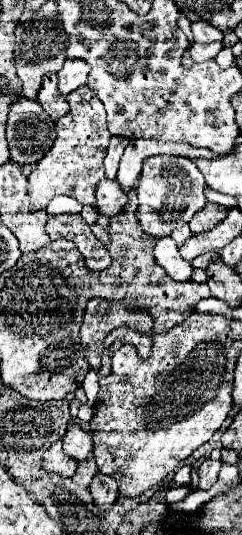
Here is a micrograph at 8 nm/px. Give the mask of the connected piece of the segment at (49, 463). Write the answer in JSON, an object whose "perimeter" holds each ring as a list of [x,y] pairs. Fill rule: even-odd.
{"perimeter":[[[54,442],[46,452],[44,452],[44,458],[42,458],[42,466],[44,470],[48,472],[56,472],[64,478],[72,478],[76,468],[78,468],[78,462],[68,458],[64,452],[62,452],[62,442]]]}

